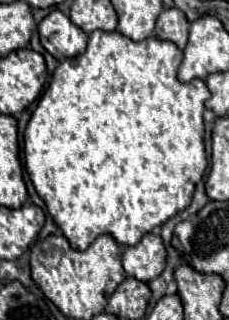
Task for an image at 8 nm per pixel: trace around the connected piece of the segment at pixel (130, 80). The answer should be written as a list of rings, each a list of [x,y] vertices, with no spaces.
[[[93,31],[87,41],[87,49],[77,55],[69,57],[63,63],[57,65],[53,79],[49,87],[45,89],[43,97],[37,103],[37,109],[33,111],[29,125],[25,129],[25,167],[27,173],[39,193],[39,197],[45,201],[53,221],[61,227],[65,237],[69,239],[73,249],[85,251],[99,235],[113,235],[121,245],[137,245],[141,237],[155,227],[163,225],[167,219],[171,219],[175,213],[183,211],[191,199],[195,185],[201,181],[207,169],[207,153],[205,153],[205,127],[203,127],[203,111],[205,111],[205,101],[211,97],[207,85],[203,79],[195,79],[189,83],[181,83],[177,79],[177,69],[181,65],[183,51],[177,45],[171,45],[171,41],[159,41],[155,35],[147,37],[145,41],[131,41],[119,31]]]

